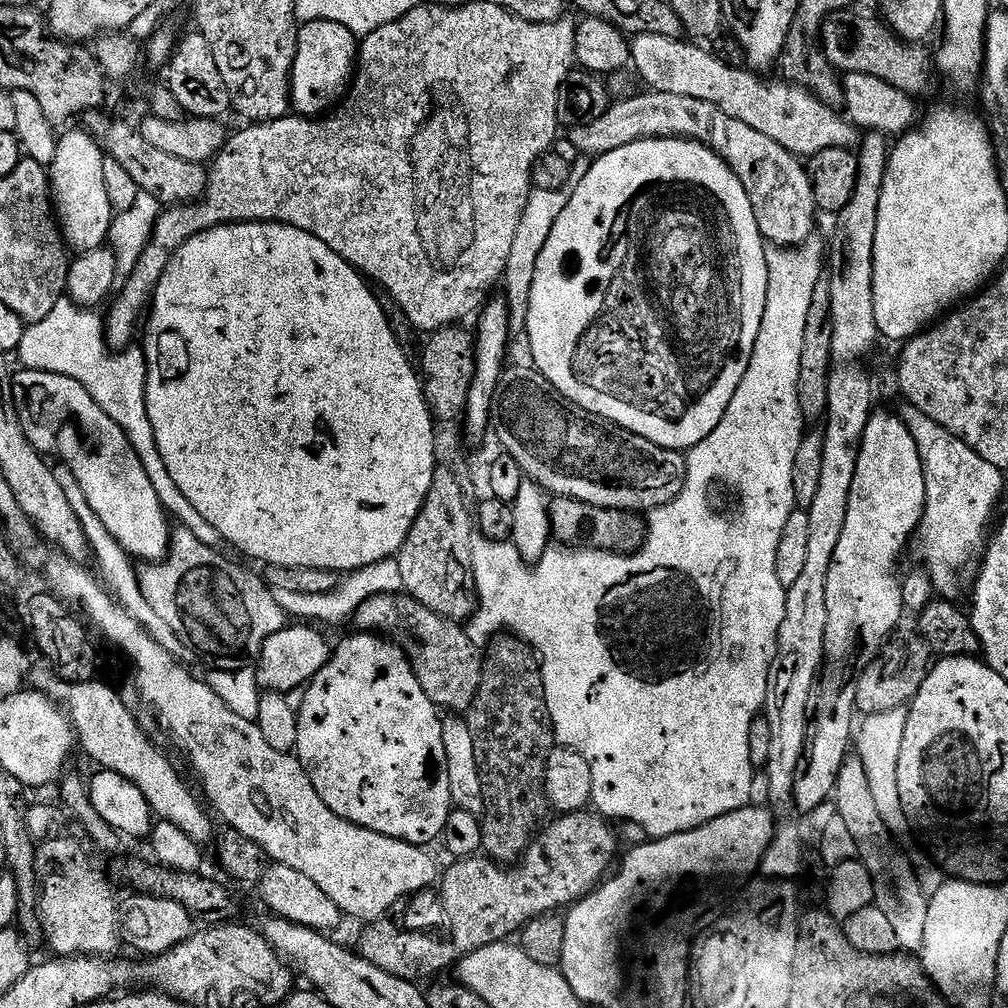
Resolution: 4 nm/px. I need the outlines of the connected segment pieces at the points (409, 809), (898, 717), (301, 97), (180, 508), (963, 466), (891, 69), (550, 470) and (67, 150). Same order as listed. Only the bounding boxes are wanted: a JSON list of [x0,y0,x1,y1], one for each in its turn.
[[295,632,454,846],[854,707,910,838],[290,22,358,118],[18,298,222,549],[898,402,1005,598],[820,10,934,98],[490,366,686,510],[50,130,113,253]]

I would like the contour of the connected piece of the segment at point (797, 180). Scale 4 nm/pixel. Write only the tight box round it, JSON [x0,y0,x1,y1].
[567,91,818,248]

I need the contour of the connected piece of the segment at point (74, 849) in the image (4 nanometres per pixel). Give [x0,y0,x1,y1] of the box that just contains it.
[36,834,122,957]

